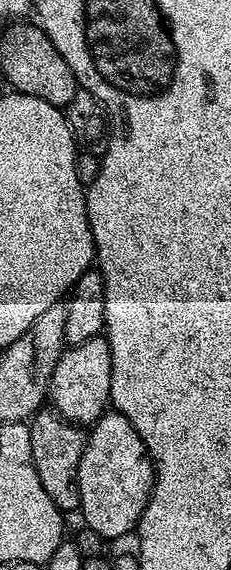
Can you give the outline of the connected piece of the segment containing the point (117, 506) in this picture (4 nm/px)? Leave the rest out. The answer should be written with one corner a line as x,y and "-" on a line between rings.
107,413
89,428
86,436
86,448
80,459
78,484
80,485
80,516
87,528
95,530
104,540
113,541
137,528
144,509
150,500
150,490
154,488
154,465
146,452
140,433
128,421
128,417
117,413

